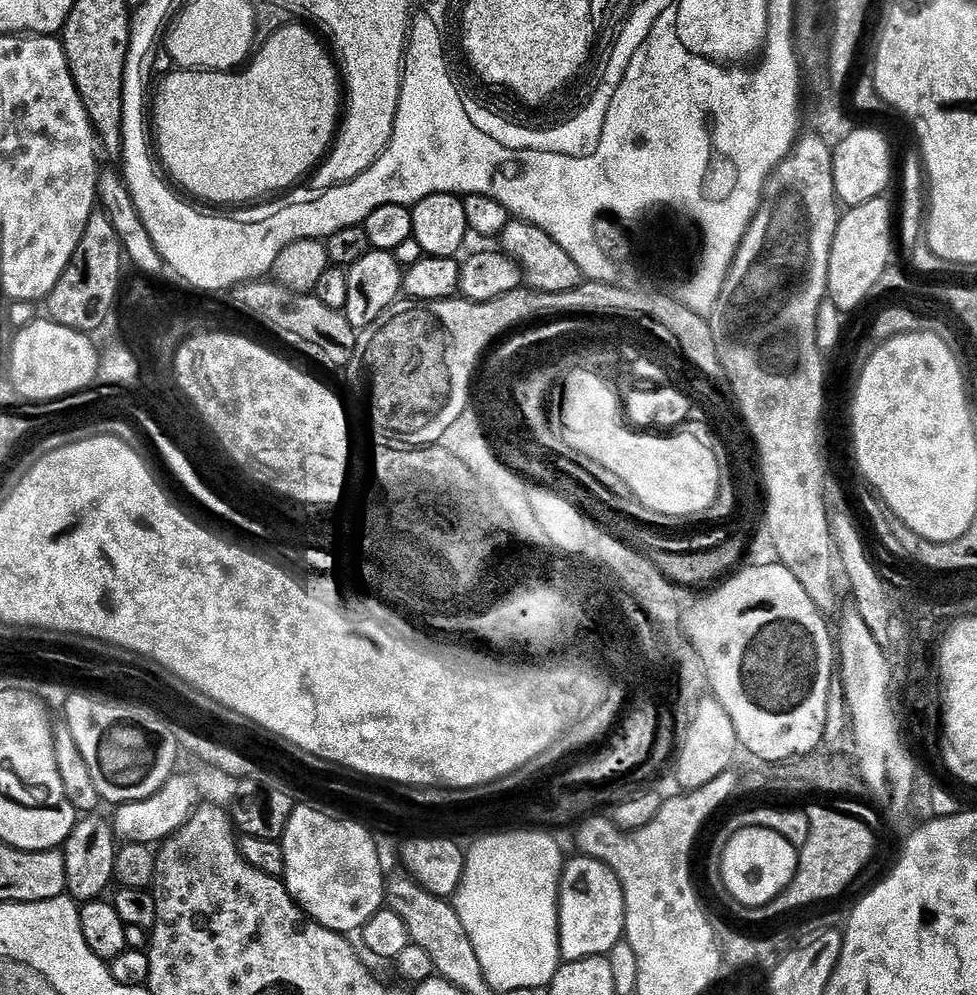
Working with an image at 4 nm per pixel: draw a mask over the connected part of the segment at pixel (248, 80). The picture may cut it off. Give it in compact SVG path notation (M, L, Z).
M292 23L296 24L288 24L285 28L278 29L265 42L264 49L260 53L257 51L247 61L243 70L228 72L172 70L172 73L161 82L160 89L157 92L155 89L154 103L150 108L150 120L154 125L154 148L158 153L159 163L162 165L163 171L170 177L170 180L170 175L172 175L173 181L171 180L171 183L173 185L181 184L189 192L189 194L187 193L189 197L197 196L198 199L209 200L212 204L247 206L297 187L327 157L334 143L334 137L338 132L338 121L342 116L342 76L339 71L336 73L336 68L338 70L337 61L335 59L332 61L328 57L327 50L320 45L321 37L311 27L305 26L303 23Z

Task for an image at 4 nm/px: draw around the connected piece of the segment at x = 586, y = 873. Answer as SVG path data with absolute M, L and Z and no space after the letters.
M583 854L569 859L560 875L560 955L565 961L591 956L607 956L608 951L624 939L624 891L618 878L600 860Z

